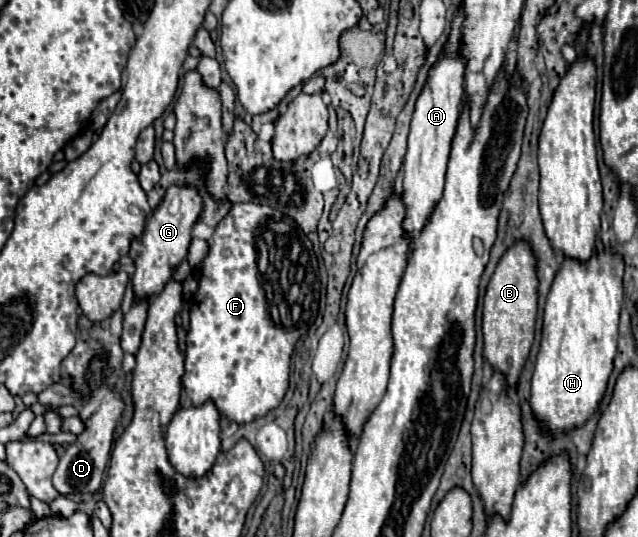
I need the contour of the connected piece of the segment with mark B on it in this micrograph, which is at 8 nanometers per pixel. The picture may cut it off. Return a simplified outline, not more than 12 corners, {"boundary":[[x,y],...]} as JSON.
{"boundary":[[517,242],[483,298],[483,358],[515,390],[533,344],[535,256]]}

